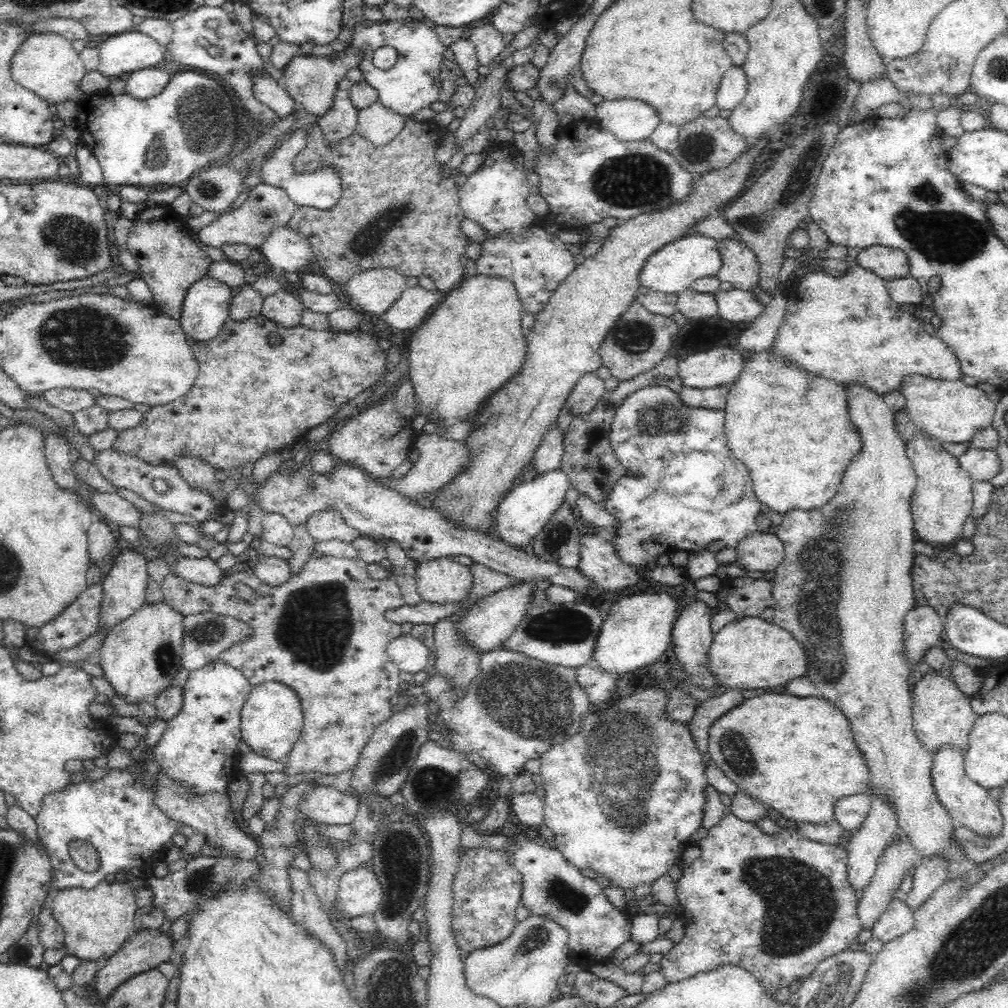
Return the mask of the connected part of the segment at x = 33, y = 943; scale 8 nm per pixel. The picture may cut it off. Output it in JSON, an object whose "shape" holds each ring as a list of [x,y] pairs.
{"shape":[[[32,925],[30,928],[18,939],[16,944],[13,944],[8,949],[9,962],[15,965],[39,967],[44,962],[44,951],[47,948],[40,942],[39,927]]]}

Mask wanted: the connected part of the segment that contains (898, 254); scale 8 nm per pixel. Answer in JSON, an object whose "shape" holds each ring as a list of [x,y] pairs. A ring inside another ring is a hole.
{"shape":[[[869,246],[855,251],[857,264],[886,281],[907,277],[910,265],[906,253],[887,246]]]}

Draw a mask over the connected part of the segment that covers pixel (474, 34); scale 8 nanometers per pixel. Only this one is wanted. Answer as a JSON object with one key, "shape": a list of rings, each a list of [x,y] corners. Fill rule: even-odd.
{"shape":[[[492,23],[470,30],[469,41],[475,46],[479,66],[494,70],[498,65],[495,59],[506,48],[502,33]]]}

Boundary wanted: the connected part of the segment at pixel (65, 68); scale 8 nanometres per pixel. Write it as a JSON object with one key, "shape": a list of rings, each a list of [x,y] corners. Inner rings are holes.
{"shape":[[[34,33],[26,37],[11,58],[12,79],[19,86],[30,90],[49,105],[56,107],[67,101],[78,104],[86,96],[80,88],[80,82],[87,73],[72,43],[62,35],[54,33]]]}

